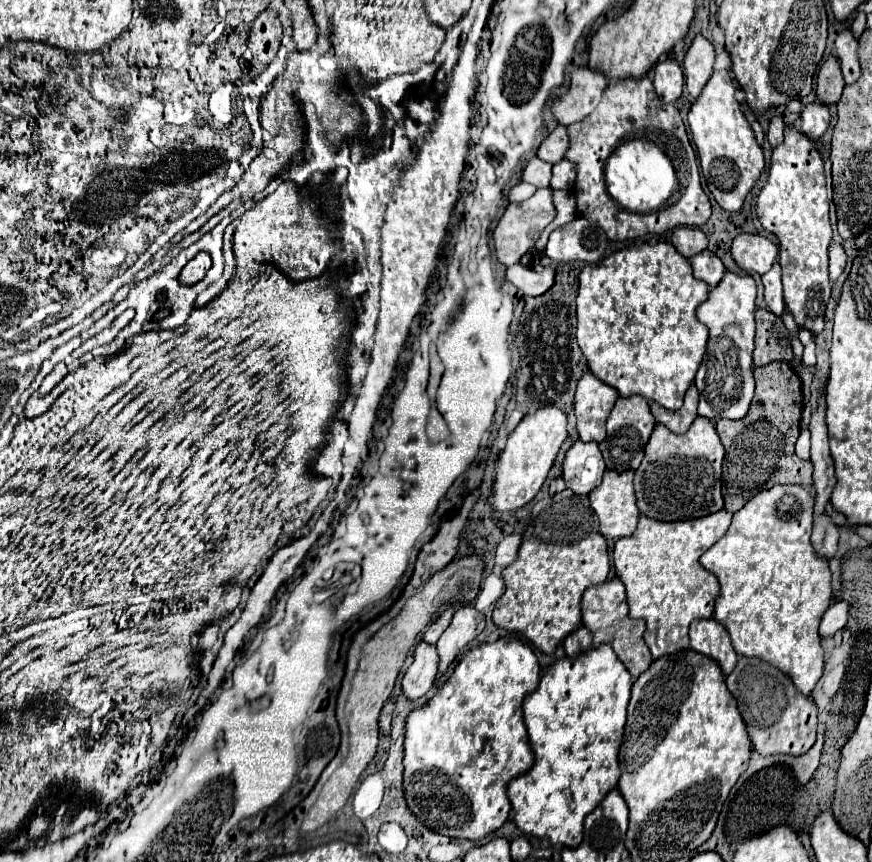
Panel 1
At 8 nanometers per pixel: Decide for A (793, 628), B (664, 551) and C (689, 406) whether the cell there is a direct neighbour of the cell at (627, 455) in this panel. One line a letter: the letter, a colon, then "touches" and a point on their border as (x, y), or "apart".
A: apart
B: apart
C: touches (651, 413)

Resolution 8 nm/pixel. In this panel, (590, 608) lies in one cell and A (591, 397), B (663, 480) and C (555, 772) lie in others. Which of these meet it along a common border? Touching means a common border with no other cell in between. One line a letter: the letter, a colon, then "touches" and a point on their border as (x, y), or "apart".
A: apart
B: apart
C: touches (618, 658)

